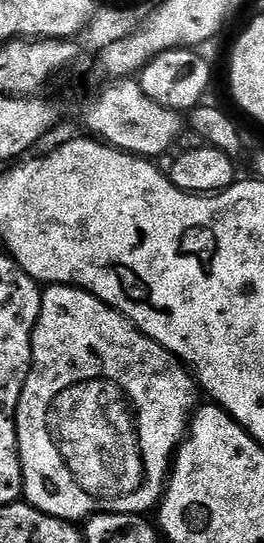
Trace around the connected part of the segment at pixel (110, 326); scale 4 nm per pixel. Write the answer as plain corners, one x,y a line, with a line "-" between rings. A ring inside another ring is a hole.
74,285
48,286
42,292
39,319
37,326
33,328
33,364
25,380
17,408
17,446
25,480
24,500
47,515
70,523
88,519
94,513
103,513
103,507
101,507
101,503
91,499
85,485
81,485
79,477
75,475
75,471
65,469
61,465
61,459
59,459
57,451
53,449
49,435
45,433
43,415
45,415
45,407
47,407
45,403
51,401
53,393
61,391
63,387
77,381
79,377
93,377
93,375
109,375
109,377
117,379
125,389
129,389
129,393
133,395
133,399
137,401
137,405
143,411
141,413
141,431
143,431
145,457
149,463
149,479
139,493
135,493
133,497
129,497
125,501
119,501
119,513
145,515
158,508
169,479
173,458
189,432
189,422
199,405
199,400
197,401
199,386
192,372
174,353
164,349
160,343
151,339
140,329
136,329
120,311
112,309
110,305
103,303
95,295
88,293
86,289
76,289

